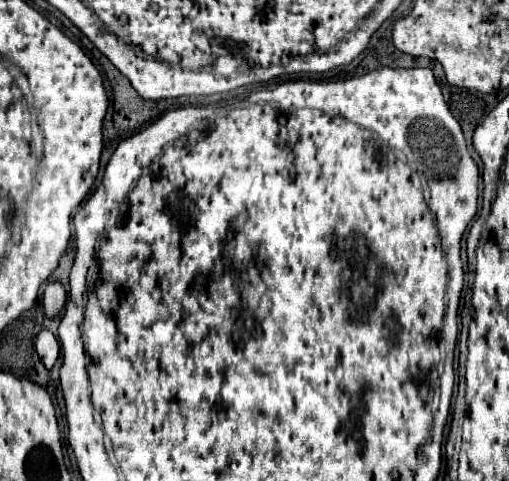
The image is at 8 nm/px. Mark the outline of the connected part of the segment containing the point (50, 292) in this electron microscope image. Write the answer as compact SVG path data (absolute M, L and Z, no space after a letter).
M50 281L44 289L44 295L42 295L42 305L44 305L44 311L48 317L54 317L60 313L60 309L64 307L66 303L66 291L62 287L60 281Z

